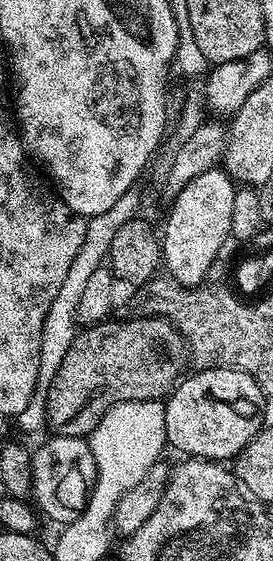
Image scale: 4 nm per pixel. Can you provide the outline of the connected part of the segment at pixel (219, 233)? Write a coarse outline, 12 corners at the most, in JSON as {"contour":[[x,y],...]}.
{"contour":[[225,168],[196,175],[161,230],[181,285],[207,280],[231,240],[236,185]]}

